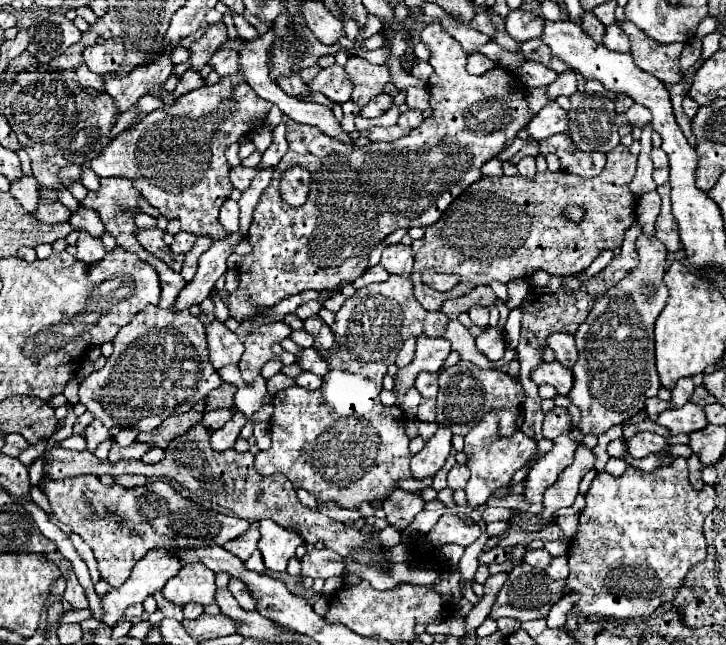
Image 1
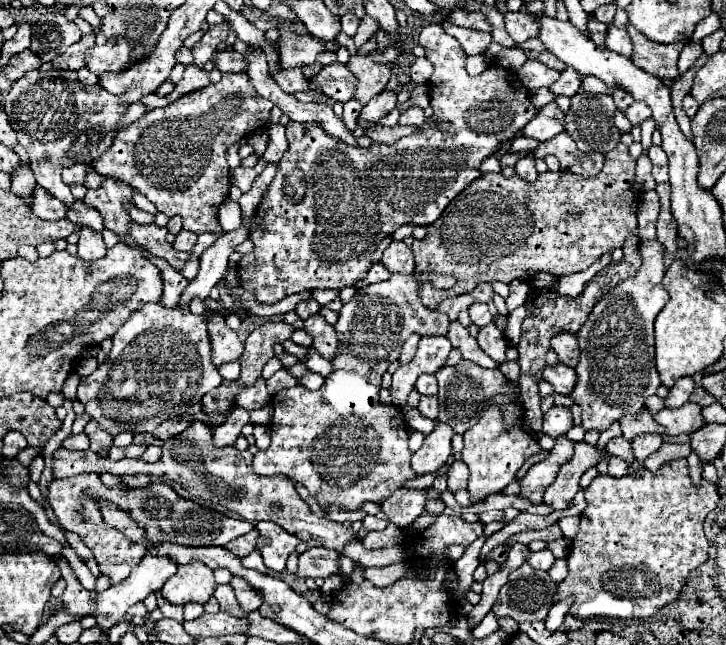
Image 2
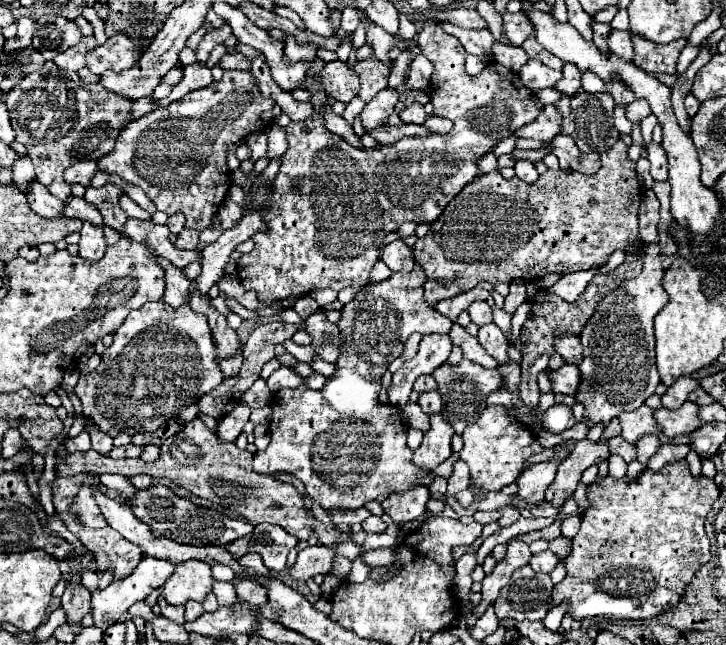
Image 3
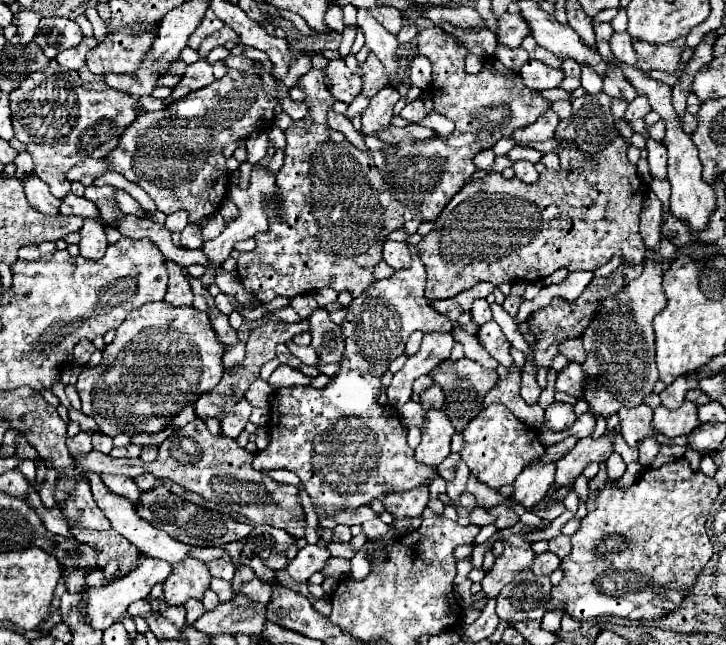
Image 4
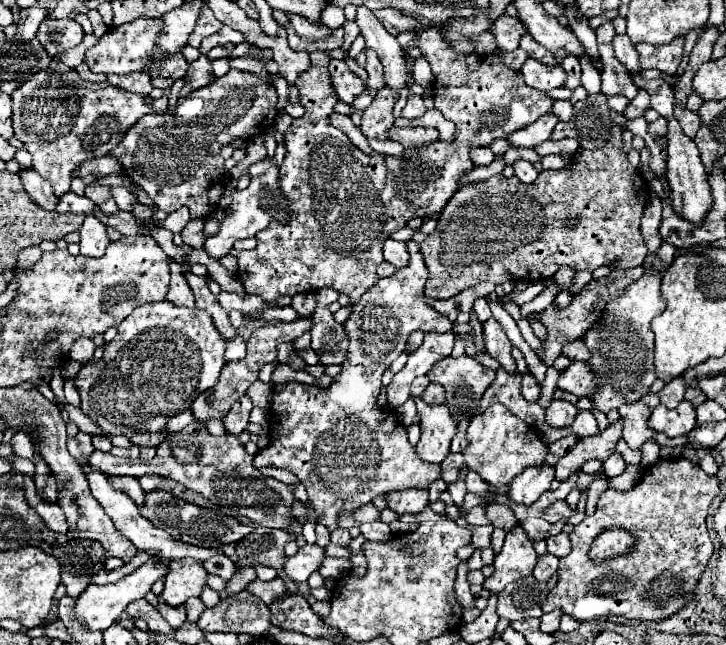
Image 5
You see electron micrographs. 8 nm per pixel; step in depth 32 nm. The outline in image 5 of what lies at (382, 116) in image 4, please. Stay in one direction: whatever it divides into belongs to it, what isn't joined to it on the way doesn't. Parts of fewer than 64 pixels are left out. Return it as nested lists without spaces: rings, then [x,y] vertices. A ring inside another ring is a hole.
[[[390,88],[378,90],[378,94],[372,100],[372,104],[362,112],[362,126],[360,126],[360,130],[362,130],[362,134],[366,138],[386,140],[386,132],[394,124],[392,108],[394,108],[398,98],[400,96],[396,92],[392,92]]]

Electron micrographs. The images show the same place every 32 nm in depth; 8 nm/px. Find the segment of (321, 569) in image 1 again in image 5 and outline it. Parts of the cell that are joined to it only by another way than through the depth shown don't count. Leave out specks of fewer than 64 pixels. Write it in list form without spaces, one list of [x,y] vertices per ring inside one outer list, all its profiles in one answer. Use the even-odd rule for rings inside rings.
[[[306,544],[304,548],[298,550],[296,556],[286,558],[284,572],[294,580],[294,582],[306,582],[312,572],[316,572],[326,558],[324,548],[318,544]]]

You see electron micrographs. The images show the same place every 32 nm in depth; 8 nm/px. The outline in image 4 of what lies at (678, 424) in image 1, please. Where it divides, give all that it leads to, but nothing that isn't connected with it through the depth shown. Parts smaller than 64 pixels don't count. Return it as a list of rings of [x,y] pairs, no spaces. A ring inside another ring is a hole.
[[[688,400],[682,402],[682,406],[676,408],[676,410],[668,410],[664,406],[658,406],[654,410],[652,426],[668,438],[682,436],[682,434],[688,436],[694,428],[700,426],[700,420],[698,420],[696,412],[698,412],[698,408]]]

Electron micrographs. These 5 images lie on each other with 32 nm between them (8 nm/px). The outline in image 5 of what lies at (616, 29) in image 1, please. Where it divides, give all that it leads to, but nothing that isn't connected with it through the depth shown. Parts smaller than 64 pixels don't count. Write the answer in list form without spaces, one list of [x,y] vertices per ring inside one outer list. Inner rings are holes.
[[[616,34],[614,40],[612,40],[612,48],[614,48],[614,56],[616,56],[628,70],[632,70],[632,72],[638,72],[638,70],[640,70],[638,52],[636,52],[636,48],[632,46],[632,42],[628,40],[626,34],[622,34],[622,36]]]

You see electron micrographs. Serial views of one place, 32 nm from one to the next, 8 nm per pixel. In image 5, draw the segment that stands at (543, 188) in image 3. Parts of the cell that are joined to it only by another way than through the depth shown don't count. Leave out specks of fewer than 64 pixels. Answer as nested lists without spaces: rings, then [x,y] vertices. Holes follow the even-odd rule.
[[[614,126],[612,138],[600,150],[578,150],[578,162],[562,170],[542,170],[534,184],[524,184],[516,176],[504,178],[494,174],[482,182],[464,184],[456,196],[446,204],[438,216],[438,226],[420,244],[428,268],[426,296],[428,298],[452,298],[478,282],[538,282],[550,278],[560,266],[572,270],[594,272],[600,266],[636,268],[644,264],[648,248],[640,234],[640,218],[648,200],[650,186],[640,172],[628,162],[622,148],[622,130]]]

